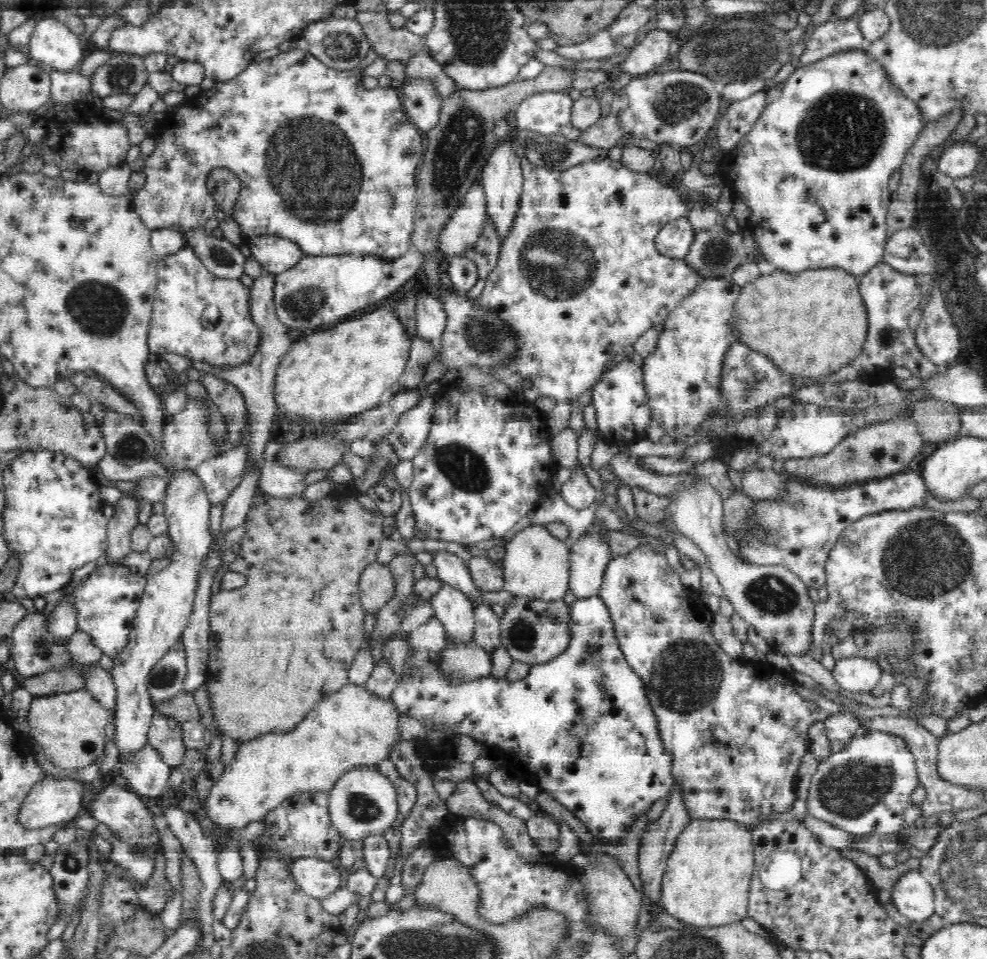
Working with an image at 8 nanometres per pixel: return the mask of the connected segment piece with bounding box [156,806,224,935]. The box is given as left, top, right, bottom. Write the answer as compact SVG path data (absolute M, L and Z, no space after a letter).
M178 806L165 807L164 810L156 810L158 816L165 822L172 832L178 837L178 841L186 851L185 854L191 858L191 861L196 865L198 876L200 877L200 892L198 897L199 907L197 916L201 922L202 933L213 934L212 922L214 922L214 915L212 914L212 906L214 906L214 896L216 891L220 888L220 884L224 883L222 875L218 870L218 855L214 848L214 842L204 830L204 828L194 819L192 814L180 809Z

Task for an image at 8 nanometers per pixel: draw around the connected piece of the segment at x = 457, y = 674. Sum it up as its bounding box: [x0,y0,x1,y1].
[441,637,491,684]

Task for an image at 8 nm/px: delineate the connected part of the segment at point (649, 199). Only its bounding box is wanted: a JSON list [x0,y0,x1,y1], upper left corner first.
[478,156,702,402]

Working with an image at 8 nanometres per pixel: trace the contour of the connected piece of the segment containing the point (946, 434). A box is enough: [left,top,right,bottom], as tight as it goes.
[912,400,962,443]

